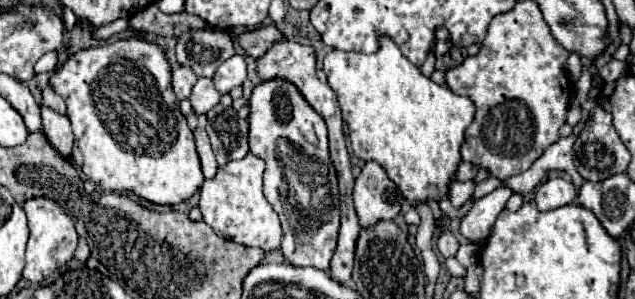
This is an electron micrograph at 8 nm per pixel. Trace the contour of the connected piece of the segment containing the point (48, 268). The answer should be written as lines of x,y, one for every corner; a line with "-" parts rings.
32,198
24,202
24,212
28,218
30,238
26,246
26,268
22,276
30,282
44,282
52,272
56,272
60,266
74,258
78,234
74,230
74,222
62,212
56,202
48,198

